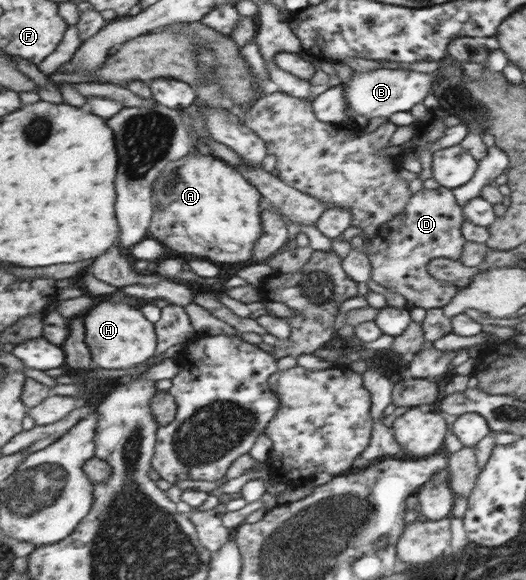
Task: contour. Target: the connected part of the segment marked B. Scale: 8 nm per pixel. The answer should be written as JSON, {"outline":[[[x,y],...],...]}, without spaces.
{"outline":[[[405,67],[396,69],[378,68],[371,71],[354,71],[351,81],[344,86],[346,100],[348,101],[348,119],[354,122],[359,115],[369,119],[384,117],[387,119],[397,111],[409,111],[415,105],[423,103],[425,97],[432,94],[433,83],[437,77],[434,73],[421,73],[407,70]]]}

